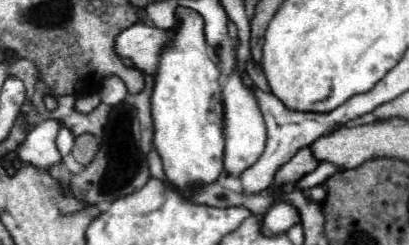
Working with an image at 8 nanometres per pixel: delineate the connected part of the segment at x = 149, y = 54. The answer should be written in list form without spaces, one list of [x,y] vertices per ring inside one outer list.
[[[135,23],[117,35],[115,51],[119,57],[131,59],[139,71],[155,75],[161,47],[167,43],[169,43],[167,31],[161,31],[145,23]]]

